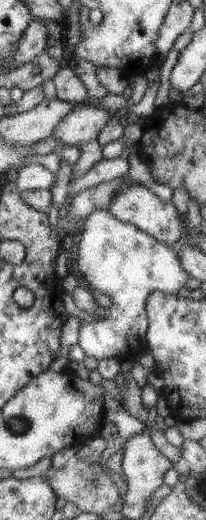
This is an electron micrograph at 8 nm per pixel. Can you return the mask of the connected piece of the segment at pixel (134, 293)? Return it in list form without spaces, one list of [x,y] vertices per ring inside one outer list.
[[[95,209],[85,219],[83,228],[79,231],[78,267],[82,277],[89,286],[111,297],[112,305],[107,308],[106,315],[94,322],[82,321],[79,329],[78,346],[85,351],[86,356],[97,360],[111,358],[117,355],[135,360],[147,348],[146,332],[148,329],[148,314],[146,313],[149,295],[160,290],[165,294],[176,294],[185,286],[190,278],[178,260],[178,252],[157,241],[153,236],[139,230],[135,225],[121,222],[107,209]]]

